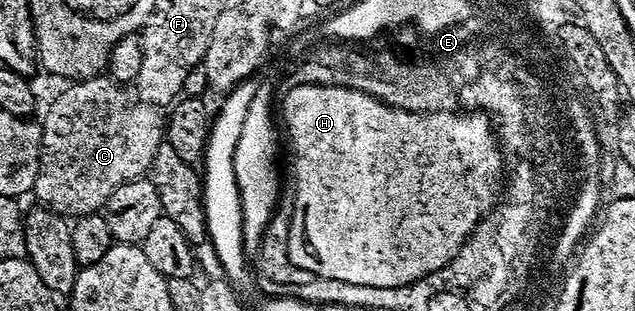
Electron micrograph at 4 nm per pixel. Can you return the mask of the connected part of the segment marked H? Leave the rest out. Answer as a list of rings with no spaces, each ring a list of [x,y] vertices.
[[[317,83],[301,84],[299,87],[293,87],[292,90],[283,94],[283,122],[287,125],[287,134],[291,137],[291,154],[295,157],[295,174],[293,181],[297,184],[296,208],[293,211],[293,220],[289,226],[288,238],[288,258],[297,268],[305,269],[307,272],[313,272],[316,278],[328,278],[329,280],[341,280],[349,284],[365,284],[366,286],[376,286],[377,288],[393,288],[394,286],[409,285],[426,274],[432,274],[442,270],[444,266],[449,265],[457,256],[457,252],[464,246],[468,238],[475,232],[475,227],[479,225],[484,214],[492,209],[495,198],[495,185],[500,185],[501,171],[504,169],[503,152],[499,144],[496,131],[493,129],[492,121],[487,120],[486,113],[476,112],[477,114],[454,114],[451,108],[435,108],[430,112],[416,112],[410,108],[396,108],[394,105],[388,105],[380,97],[366,94],[363,91],[354,90],[345,86],[319,86]]]

